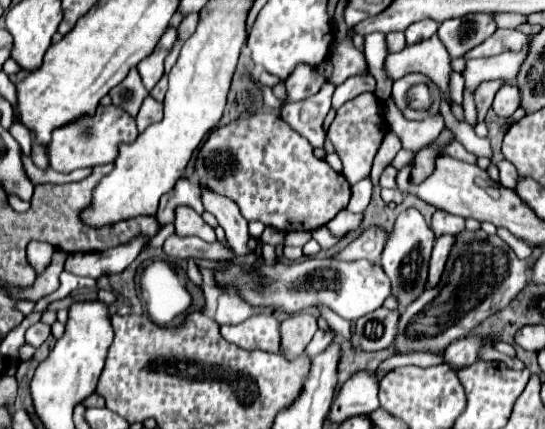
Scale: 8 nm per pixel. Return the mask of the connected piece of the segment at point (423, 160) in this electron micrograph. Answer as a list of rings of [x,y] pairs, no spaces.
[[[444,127],[442,135],[432,145],[420,149],[412,159],[414,175],[410,175],[410,183],[422,183],[422,179],[426,179],[426,175],[430,175],[430,171],[434,171],[434,155],[442,155],[444,153],[442,149],[446,145],[450,145],[454,139],[456,139],[454,133],[448,127]]]

